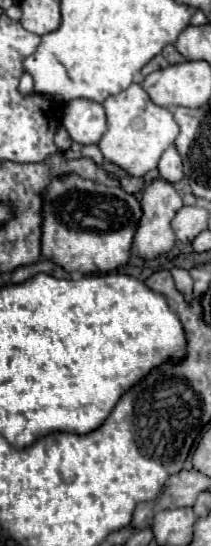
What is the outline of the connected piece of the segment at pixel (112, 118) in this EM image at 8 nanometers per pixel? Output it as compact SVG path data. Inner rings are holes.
M133 82L117 96L109 96L103 106L107 112L107 132L99 140L99 150L103 156L125 168L131 176L143 176L145 172L157 168L161 154L173 146L179 134L179 126L173 120L173 114L167 108L151 102L149 94L139 82Z

